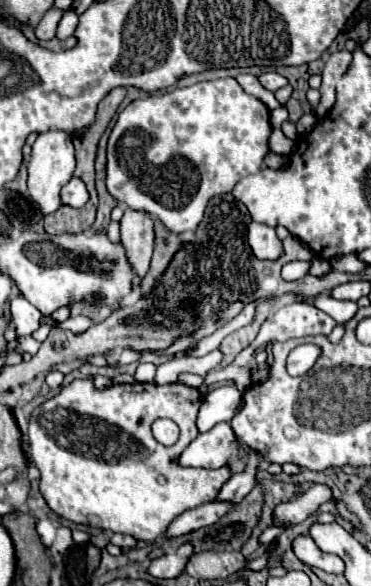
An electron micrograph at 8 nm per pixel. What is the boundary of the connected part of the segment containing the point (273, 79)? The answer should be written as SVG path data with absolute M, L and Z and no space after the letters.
M275 72L261 74L261 76L259 76L259 82L261 82L261 86L263 86L265 90L269 90L269 92L275 92L275 90L287 86L287 78L283 78L281 74L275 74Z

